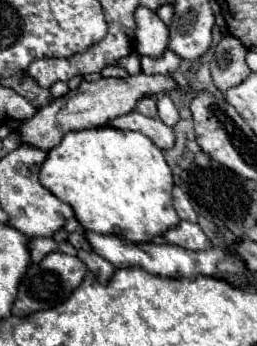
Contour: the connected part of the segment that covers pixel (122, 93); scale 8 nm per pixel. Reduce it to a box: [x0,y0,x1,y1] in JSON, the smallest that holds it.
[16,74,176,150]

